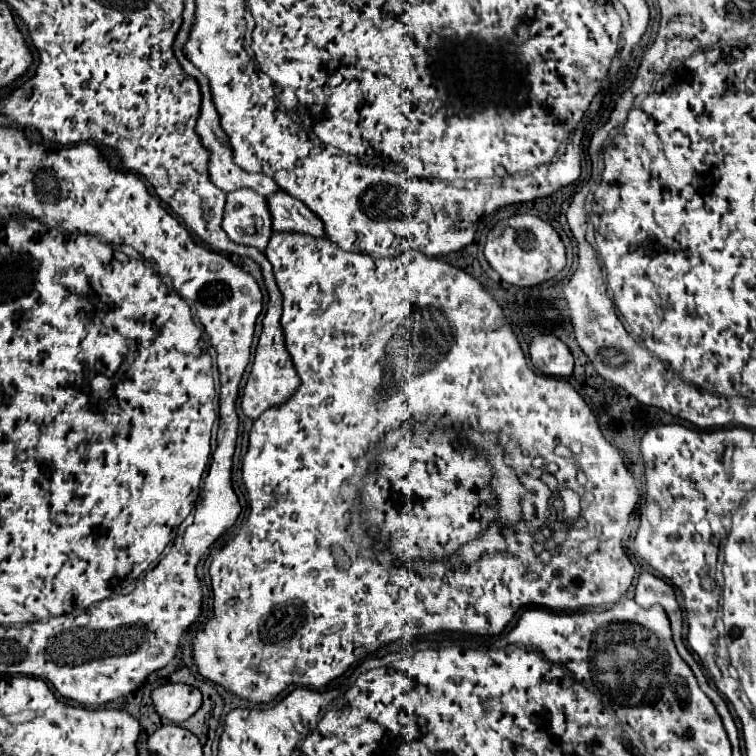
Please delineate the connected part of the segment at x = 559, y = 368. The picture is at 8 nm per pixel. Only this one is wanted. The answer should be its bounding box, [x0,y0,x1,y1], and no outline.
[529,334,573,378]

